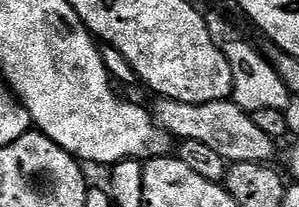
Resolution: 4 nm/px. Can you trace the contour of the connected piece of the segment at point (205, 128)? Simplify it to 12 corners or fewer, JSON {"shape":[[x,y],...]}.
{"shape":[[161,97],[150,113],[173,139],[229,164],[268,164],[277,143],[225,100]]}

